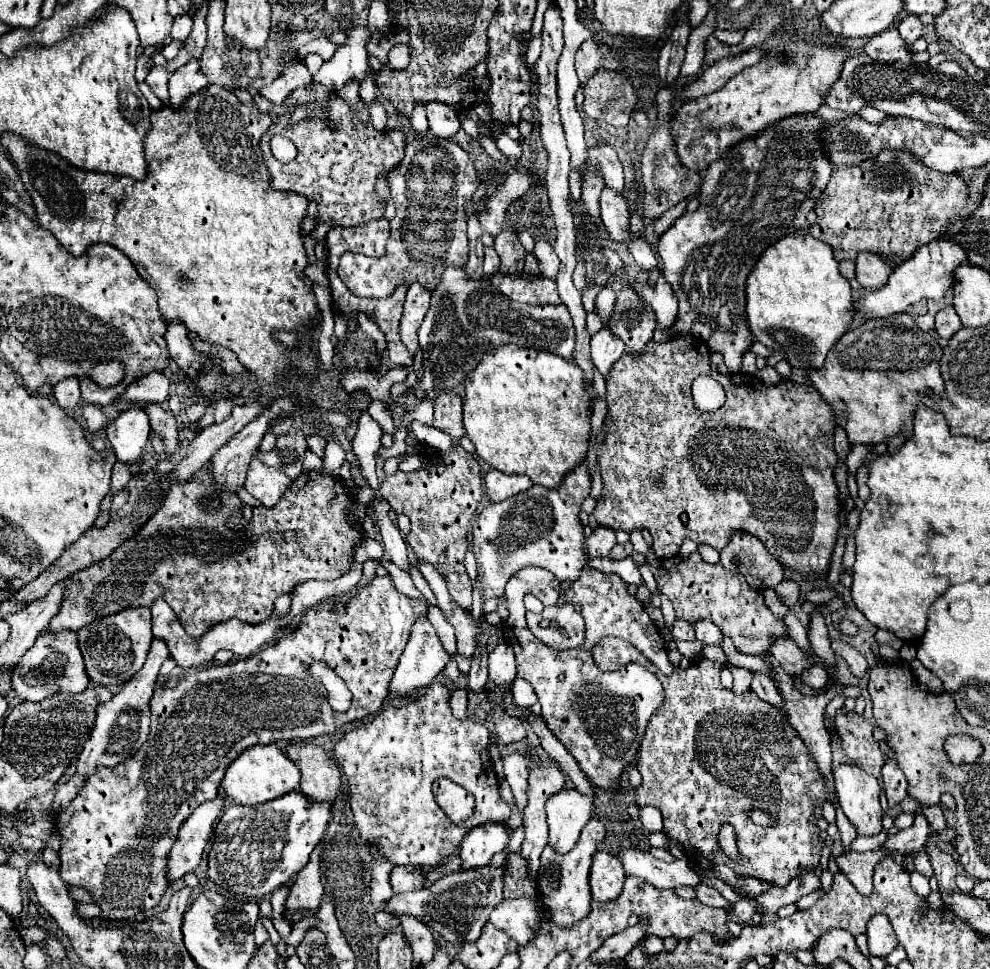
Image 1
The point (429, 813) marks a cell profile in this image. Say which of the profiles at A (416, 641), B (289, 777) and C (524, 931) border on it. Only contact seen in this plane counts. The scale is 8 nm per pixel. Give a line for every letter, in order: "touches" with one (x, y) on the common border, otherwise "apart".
A: touches (424, 686)
B: apart
C: apart

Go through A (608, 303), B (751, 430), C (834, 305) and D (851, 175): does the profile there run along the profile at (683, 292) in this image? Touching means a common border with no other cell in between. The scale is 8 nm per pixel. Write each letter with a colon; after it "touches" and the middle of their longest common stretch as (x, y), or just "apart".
A: apart
B: touches (681, 334)
C: touches (749, 277)
D: touches (825, 189)

